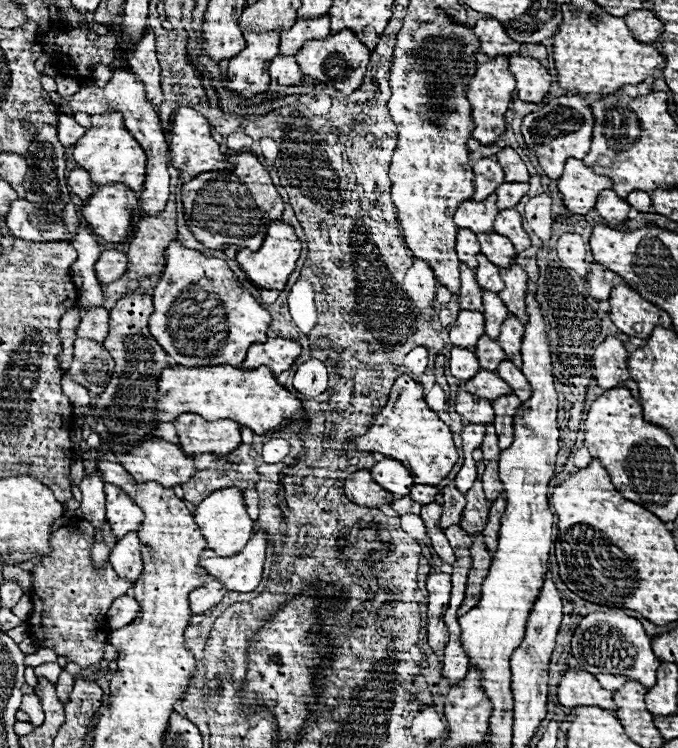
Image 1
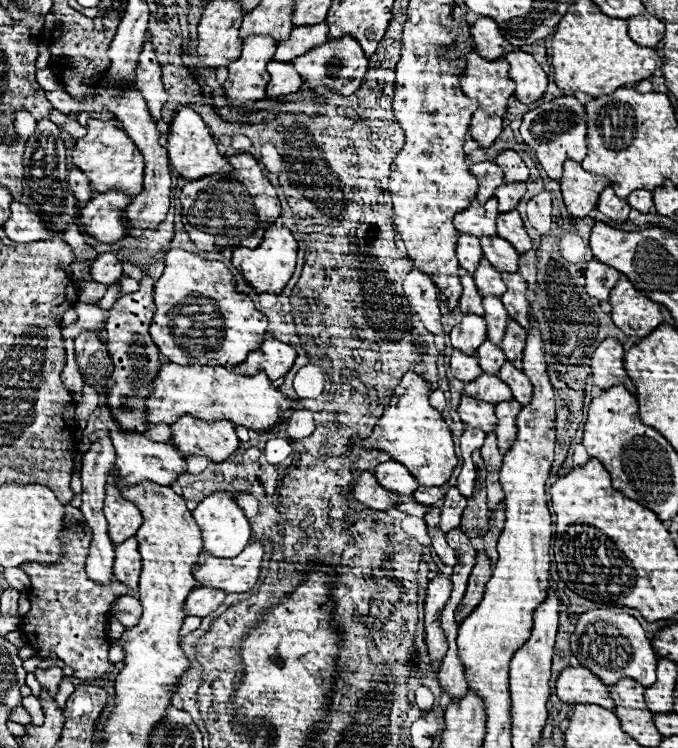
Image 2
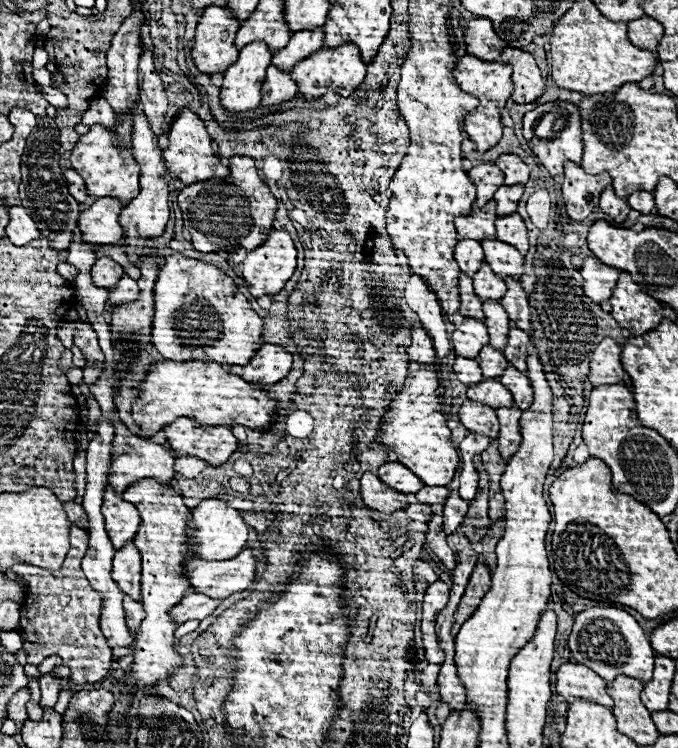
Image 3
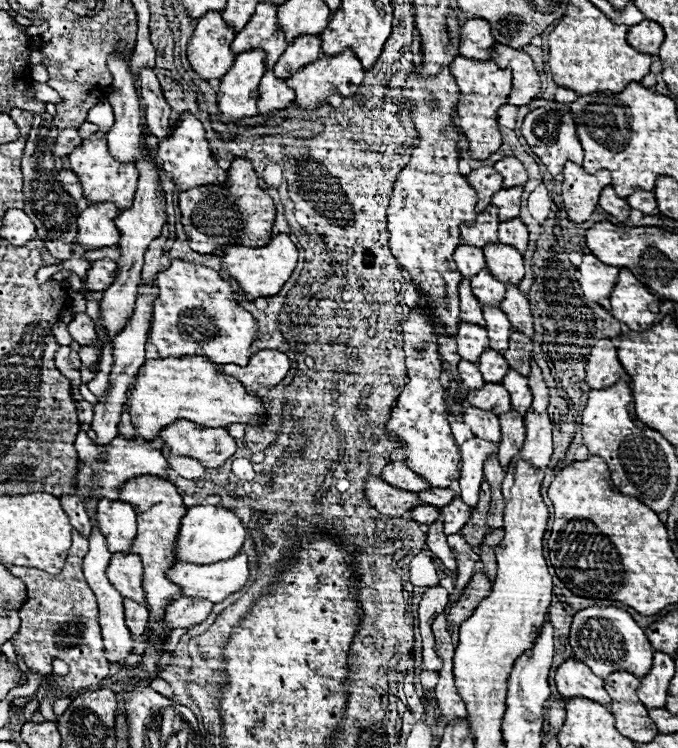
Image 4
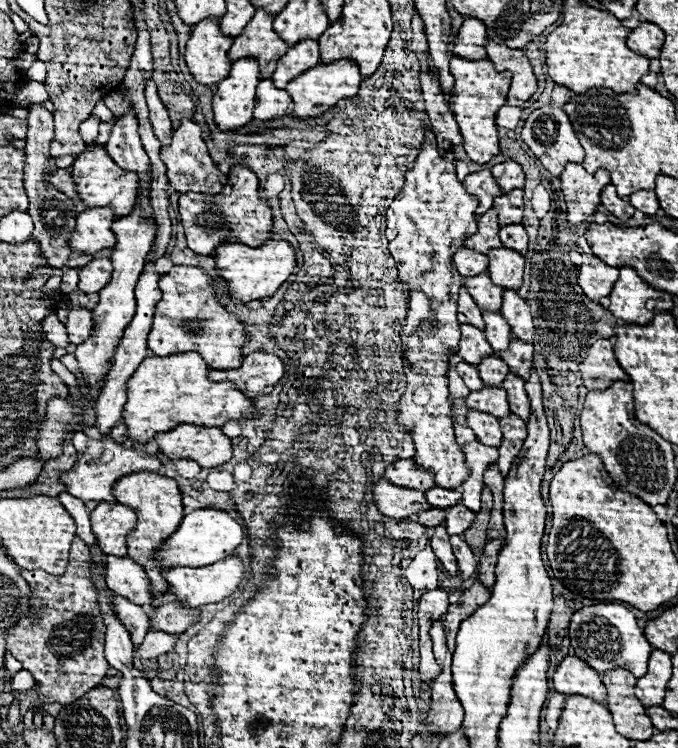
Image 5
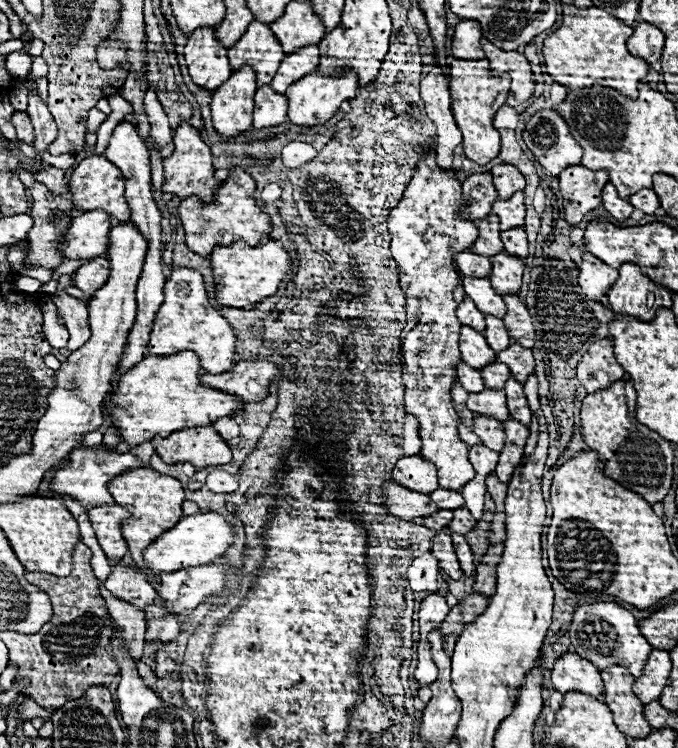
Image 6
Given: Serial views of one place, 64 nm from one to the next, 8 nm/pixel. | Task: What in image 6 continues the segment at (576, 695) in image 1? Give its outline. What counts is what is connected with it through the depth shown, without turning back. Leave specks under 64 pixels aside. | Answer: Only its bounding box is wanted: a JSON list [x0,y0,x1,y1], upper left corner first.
[552,654,604,698]

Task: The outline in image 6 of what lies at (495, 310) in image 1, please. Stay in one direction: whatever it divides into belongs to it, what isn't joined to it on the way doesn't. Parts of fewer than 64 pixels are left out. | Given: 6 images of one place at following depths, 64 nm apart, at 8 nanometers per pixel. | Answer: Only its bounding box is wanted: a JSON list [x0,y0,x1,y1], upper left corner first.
[484,316,510,352]

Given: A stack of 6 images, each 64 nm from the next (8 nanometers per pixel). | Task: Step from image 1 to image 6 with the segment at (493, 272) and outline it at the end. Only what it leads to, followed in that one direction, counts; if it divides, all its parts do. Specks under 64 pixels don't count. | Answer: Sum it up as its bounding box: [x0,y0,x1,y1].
[462,278,506,316]

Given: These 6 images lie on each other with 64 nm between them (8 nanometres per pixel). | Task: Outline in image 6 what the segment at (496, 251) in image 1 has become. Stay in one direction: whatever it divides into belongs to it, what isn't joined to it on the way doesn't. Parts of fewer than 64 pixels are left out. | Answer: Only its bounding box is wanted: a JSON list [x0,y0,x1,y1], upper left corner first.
[490,252,524,296]

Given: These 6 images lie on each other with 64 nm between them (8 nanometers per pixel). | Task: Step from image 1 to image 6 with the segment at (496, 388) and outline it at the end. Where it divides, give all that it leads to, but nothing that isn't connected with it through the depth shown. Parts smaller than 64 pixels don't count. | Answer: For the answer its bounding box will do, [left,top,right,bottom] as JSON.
[466,390,508,420]

